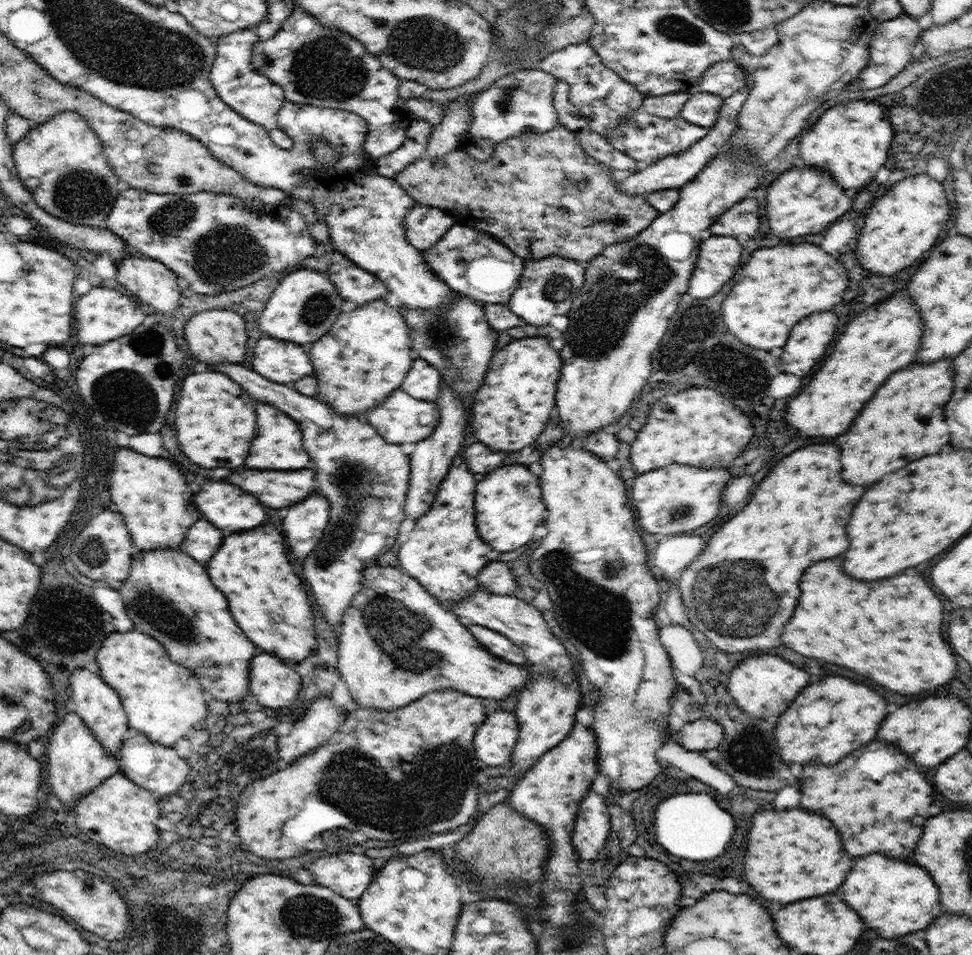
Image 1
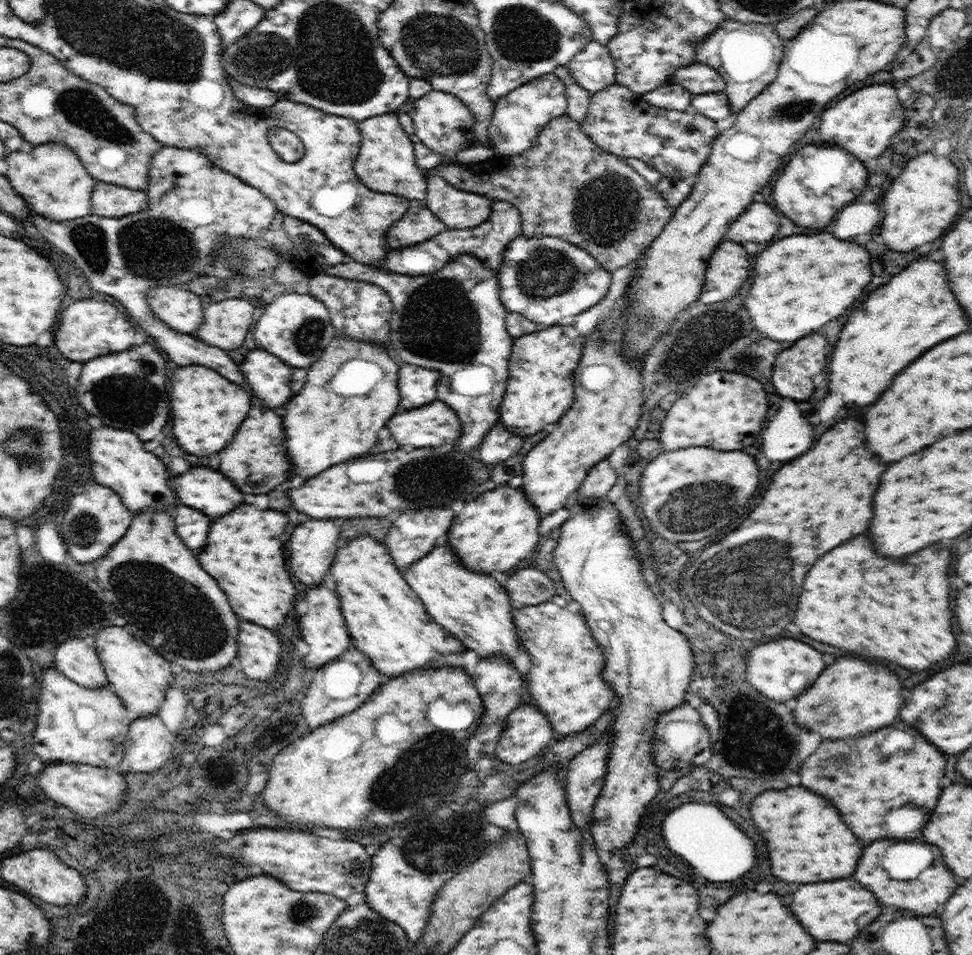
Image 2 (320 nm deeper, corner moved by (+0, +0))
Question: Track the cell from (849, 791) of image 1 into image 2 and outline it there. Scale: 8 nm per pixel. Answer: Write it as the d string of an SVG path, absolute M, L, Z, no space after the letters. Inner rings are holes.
M894 724L866 736L828 740L828 742L824 740L816 748L816 752L804 760L800 768L800 778L802 778L802 786L828 798L844 816L848 828L862 842L870 844L872 840L894 838L886 822L886 816L900 808L914 810L914 812L906 812L912 816L906 816L904 822L912 822L912 826L908 824L910 830L904 830L902 838L908 836L922 838L920 830L926 822L929 822L932 810L938 804L938 796L942 792L940 780L944 776L944 770L946 770L946 758L938 748L934 748L916 728L914 730L912 726L900 728ZM892 730L898 732L902 738L904 734L910 734L910 744L908 742L894 744L892 754L886 752L888 756L884 756L884 742Z

